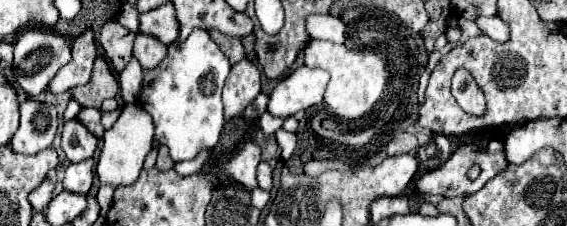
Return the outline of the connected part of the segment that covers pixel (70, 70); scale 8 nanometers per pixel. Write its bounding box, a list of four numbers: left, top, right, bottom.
[49,30,97,94]

